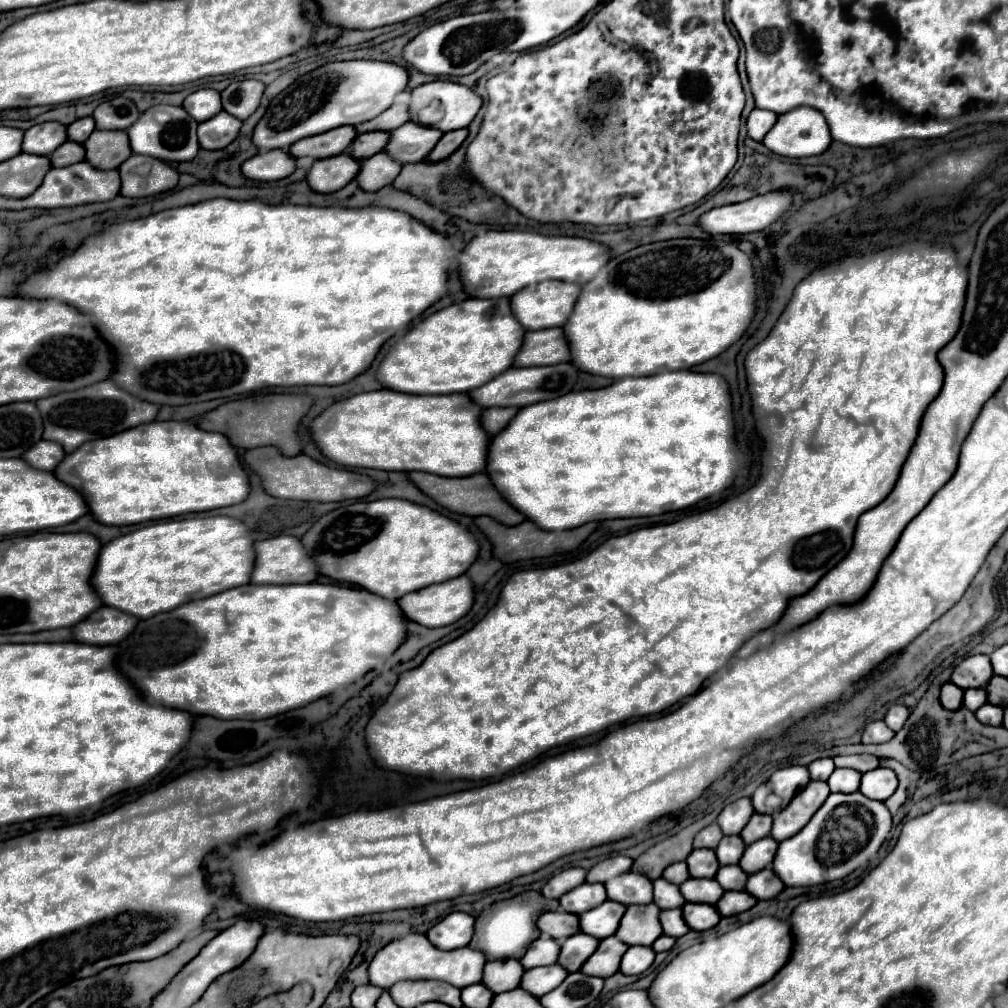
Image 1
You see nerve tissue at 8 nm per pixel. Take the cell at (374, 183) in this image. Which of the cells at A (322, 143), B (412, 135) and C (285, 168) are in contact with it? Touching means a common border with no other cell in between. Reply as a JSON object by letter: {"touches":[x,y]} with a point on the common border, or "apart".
{"A":"apart","B":{"touches":[394,157]},"C":"apart"}

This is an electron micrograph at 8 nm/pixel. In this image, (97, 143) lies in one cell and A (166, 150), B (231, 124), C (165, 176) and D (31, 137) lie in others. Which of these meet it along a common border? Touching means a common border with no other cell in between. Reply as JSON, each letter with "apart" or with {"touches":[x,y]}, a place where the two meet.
{"A":{"touches":[129,142]},"B":"apart","C":{"touches":[124,160]},"D":"apart"}

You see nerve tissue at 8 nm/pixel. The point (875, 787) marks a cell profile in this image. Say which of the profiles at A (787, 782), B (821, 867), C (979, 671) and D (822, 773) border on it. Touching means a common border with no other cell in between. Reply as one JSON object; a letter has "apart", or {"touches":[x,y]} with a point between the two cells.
{"A":"apart","B":{"touches":[870,797]},"C":"apart","D":"apart"}

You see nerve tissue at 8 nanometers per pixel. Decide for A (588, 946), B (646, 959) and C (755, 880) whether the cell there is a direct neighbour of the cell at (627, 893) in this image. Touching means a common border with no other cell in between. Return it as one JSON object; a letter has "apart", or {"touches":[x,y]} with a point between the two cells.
{"A":"apart","B":"apart","C":"apart"}

